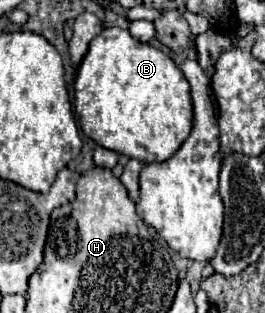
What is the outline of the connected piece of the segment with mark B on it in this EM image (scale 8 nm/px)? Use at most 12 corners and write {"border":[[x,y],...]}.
{"border":[[105,28],[75,76],[85,136],[141,162],[193,128],[179,66]]}

